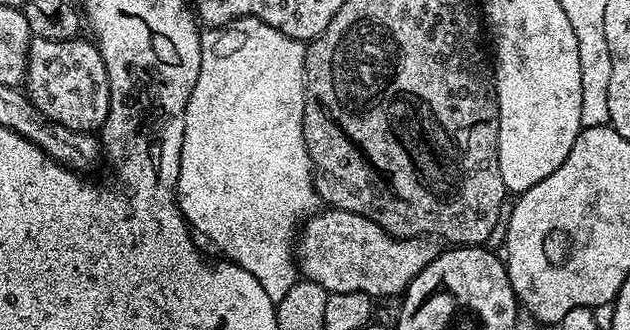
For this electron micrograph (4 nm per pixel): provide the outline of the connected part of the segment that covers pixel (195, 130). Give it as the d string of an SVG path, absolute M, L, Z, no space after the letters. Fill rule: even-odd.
M238 17L229 25L210 27L202 33L200 75L196 79L196 87L192 87L192 95L188 99L184 119L184 143L180 151L180 175L176 190L178 206L182 216L186 219L187 226L195 234L203 233L222 252L219 254L225 260L244 267L244 271L248 271L248 275L256 275L256 283L260 283L260 287L264 287L264 291L268 291L268 299L275 302L284 299L284 295L288 295L288 287L292 287L300 279L300 270L296 260L296 234L303 222L314 216L320 205L318 192L314 189L314 168L310 165L310 156L306 150L302 130L305 98L306 45L303 42L276 31L276 27L268 27L268 23L255 17Z

